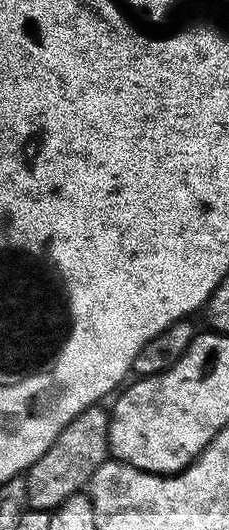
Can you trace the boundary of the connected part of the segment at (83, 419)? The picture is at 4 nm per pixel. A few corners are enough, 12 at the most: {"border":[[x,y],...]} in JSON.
{"border":[[83,410],[26,469],[51,512],[109,456],[109,415]]}

